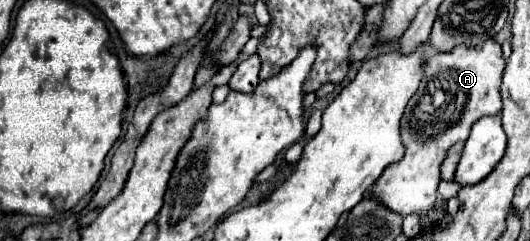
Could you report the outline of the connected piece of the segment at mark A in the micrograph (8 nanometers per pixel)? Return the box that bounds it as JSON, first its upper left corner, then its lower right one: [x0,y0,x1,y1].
[371,38,505,224]

